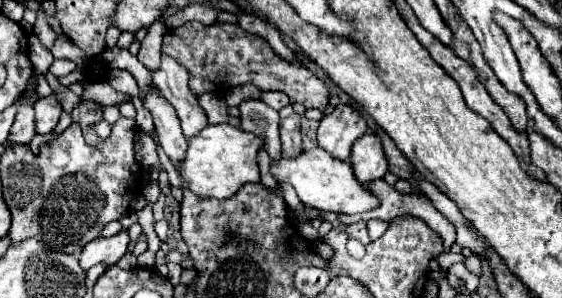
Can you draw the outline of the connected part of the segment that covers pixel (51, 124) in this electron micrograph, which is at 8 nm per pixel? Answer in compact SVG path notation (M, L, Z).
M56 96L40 98L34 102L34 112L36 112L36 134L50 134L60 118L62 106L56 100Z

